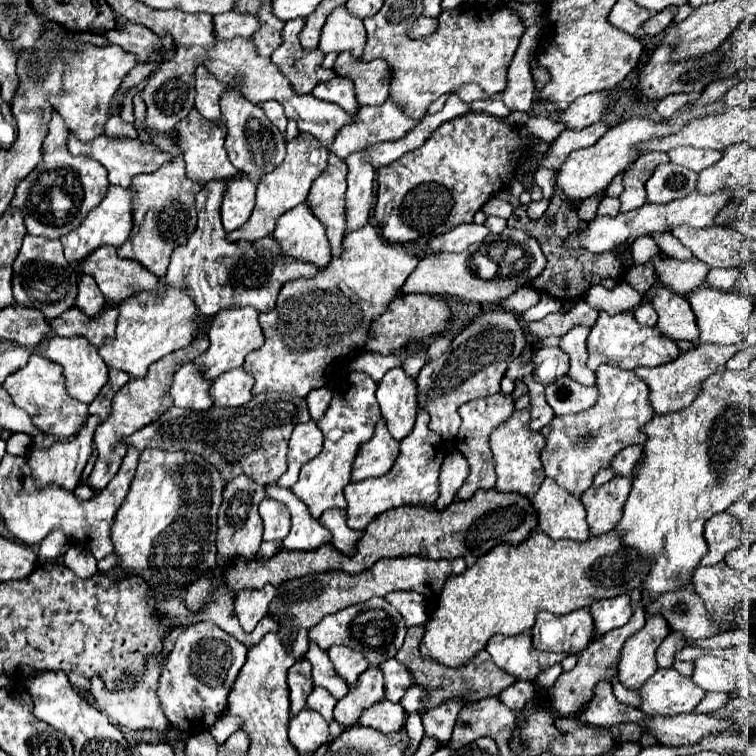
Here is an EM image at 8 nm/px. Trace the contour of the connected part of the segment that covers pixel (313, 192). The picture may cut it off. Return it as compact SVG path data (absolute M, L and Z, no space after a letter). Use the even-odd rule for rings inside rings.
M330 152L324 174L320 174L314 180L308 194L308 206L326 228L332 258L338 258L342 254L342 240L346 232L346 214L344 214L346 174L348 174L346 164L336 154Z

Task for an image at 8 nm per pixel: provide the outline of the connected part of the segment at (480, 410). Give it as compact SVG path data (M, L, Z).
M500 392L494 394L494 396L486 396L486 398L478 398L478 400L462 404L462 408L460 408L462 426L460 426L460 432L458 432L456 450L468 460L470 472L468 472L468 478L464 480L462 488L456 494L458 500L470 498L480 488L494 488L494 484L496 484L496 472L494 472L494 460L492 460L492 450L490 450L488 442L490 442L492 430L496 426L500 426L502 422L506 422L512 412L514 412L514 400L512 400L512 396L504 396Z

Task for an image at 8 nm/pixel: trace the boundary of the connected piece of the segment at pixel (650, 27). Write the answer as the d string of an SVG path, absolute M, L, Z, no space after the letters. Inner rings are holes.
M670 6L670 8L666 8L666 10L662 10L662 12L658 12L658 14L654 14L650 20L646 20L644 22L644 32L646 34L650 34L650 36L656 36L656 34L660 34L662 30L666 30L668 26L670 26L670 22L674 20L674 14L676 14L676 8L674 6Z

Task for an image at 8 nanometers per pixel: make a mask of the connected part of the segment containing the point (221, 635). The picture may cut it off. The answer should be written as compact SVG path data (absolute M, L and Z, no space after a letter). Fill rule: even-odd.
M196 622L184 628L166 660L156 692L170 726L188 736L210 730L226 708L228 692L246 662L246 654L248 648L220 630L214 622Z

